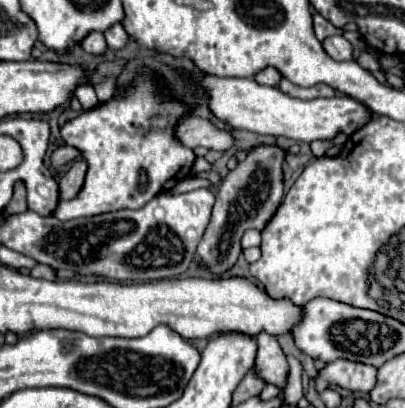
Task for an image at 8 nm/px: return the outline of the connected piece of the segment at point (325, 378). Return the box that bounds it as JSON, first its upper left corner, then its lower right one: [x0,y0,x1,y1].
[316,358,376,392]

